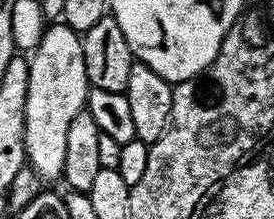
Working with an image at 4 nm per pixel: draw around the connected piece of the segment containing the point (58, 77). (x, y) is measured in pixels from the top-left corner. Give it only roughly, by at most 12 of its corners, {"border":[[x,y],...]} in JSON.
{"border":[[48,24],[29,59],[25,158],[62,178],[91,86],[82,36]]}

